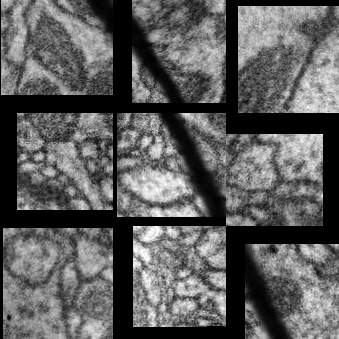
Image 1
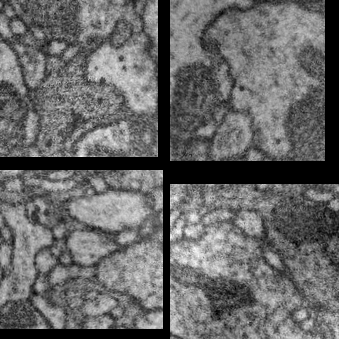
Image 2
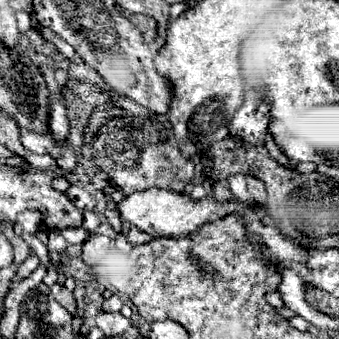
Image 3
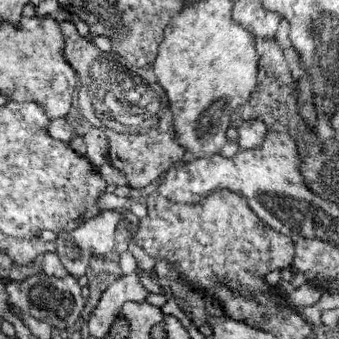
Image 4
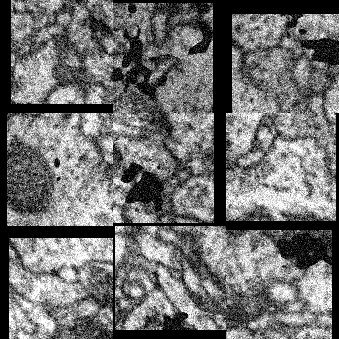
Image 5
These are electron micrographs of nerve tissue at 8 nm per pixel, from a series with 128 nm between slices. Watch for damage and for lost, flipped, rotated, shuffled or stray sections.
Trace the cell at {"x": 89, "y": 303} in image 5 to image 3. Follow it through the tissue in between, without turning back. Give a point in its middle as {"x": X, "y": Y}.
{"x": 61, "y": 294}

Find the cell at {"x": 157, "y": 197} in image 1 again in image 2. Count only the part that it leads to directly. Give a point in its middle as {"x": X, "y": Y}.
{"x": 118, "y": 211}

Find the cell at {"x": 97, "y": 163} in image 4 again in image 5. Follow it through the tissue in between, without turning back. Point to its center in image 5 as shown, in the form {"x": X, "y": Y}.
{"x": 107, "y": 143}

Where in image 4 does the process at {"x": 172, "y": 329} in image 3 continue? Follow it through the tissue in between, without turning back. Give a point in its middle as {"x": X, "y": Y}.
{"x": 231, "y": 336}

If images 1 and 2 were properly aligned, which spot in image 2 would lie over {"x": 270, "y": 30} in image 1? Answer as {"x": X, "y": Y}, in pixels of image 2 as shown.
{"x": 203, "y": 25}

